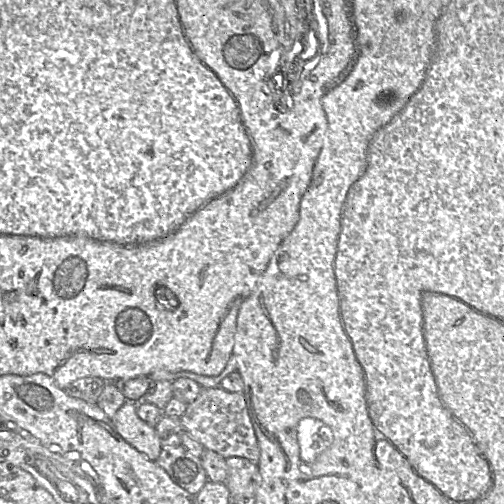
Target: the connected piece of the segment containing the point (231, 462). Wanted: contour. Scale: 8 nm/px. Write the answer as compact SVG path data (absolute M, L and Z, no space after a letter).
M232 457L225 459L228 469L226 486L230 496L252 501L259 486L259 469L246 458Z

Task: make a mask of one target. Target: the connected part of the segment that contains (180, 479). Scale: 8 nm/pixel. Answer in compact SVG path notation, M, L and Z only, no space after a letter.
M162 447L155 461L170 476L172 481L196 495L208 481L201 458L190 453L185 447Z

